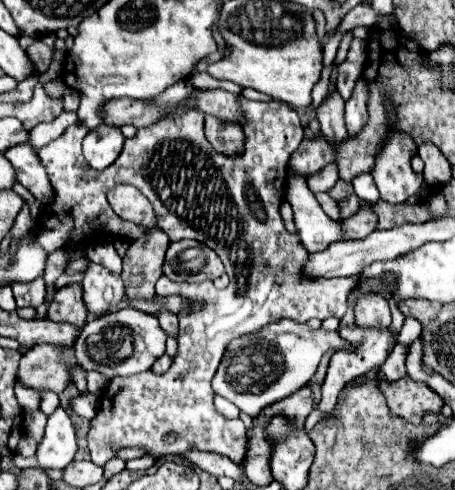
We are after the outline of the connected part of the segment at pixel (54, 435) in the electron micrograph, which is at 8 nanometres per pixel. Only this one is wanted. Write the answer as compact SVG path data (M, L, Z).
M59 406L48 419L43 439L38 446L42 468L66 468L77 451L75 429L66 410Z

